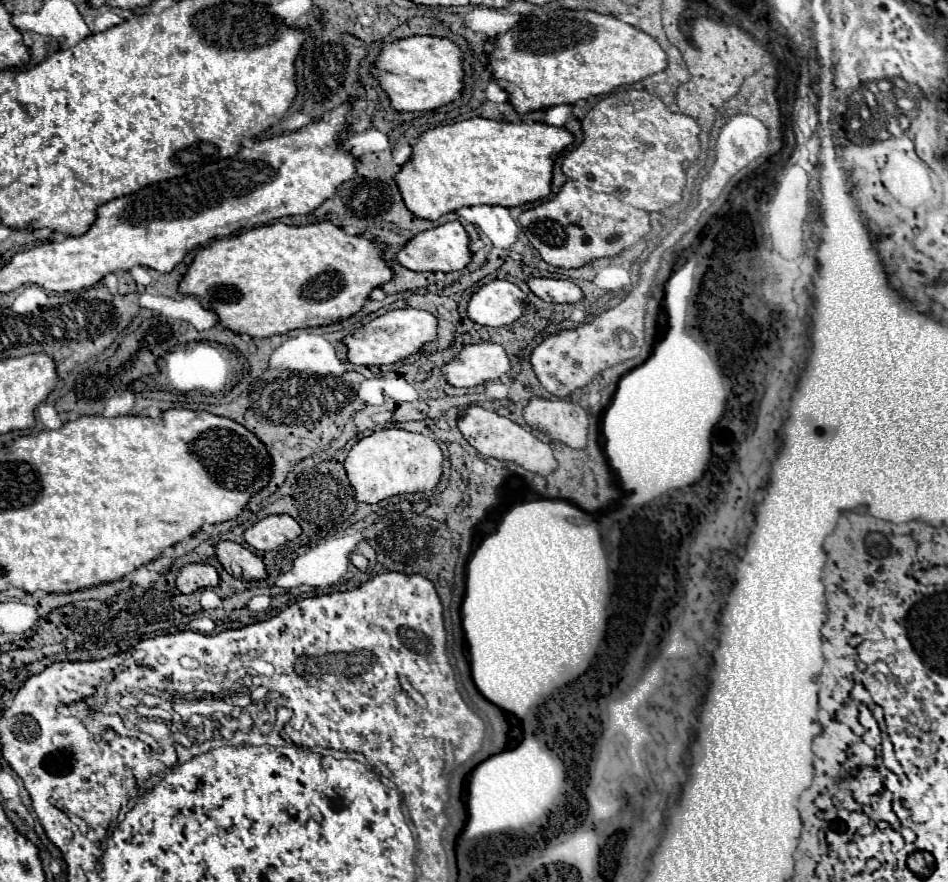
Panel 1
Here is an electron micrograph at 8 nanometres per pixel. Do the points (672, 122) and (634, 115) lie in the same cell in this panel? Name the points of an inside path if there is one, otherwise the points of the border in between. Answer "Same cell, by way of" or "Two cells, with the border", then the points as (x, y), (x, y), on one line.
Same cell, by way of (670, 127), (662, 123)

